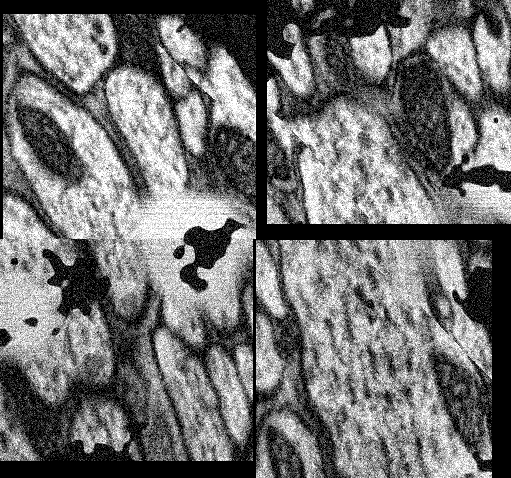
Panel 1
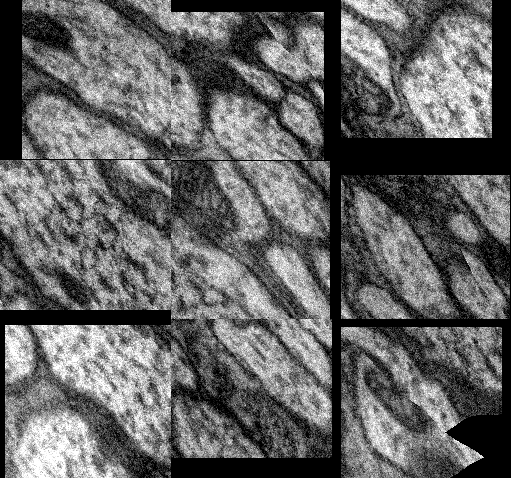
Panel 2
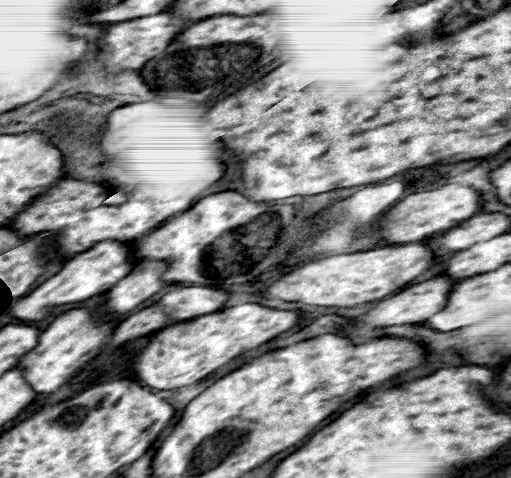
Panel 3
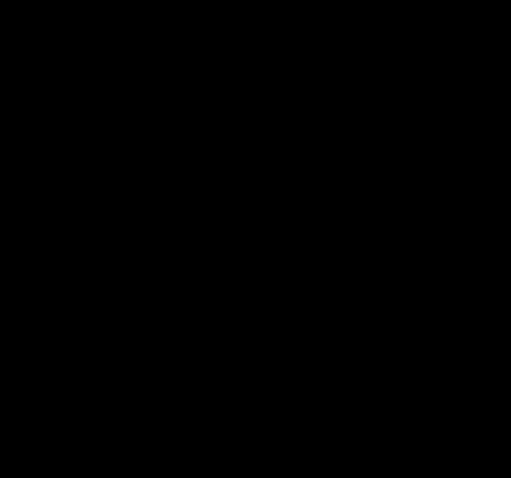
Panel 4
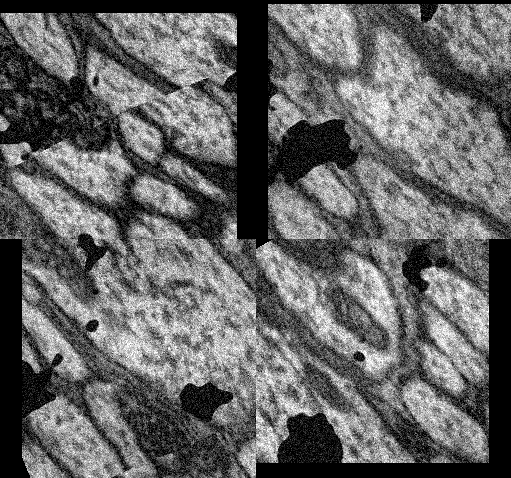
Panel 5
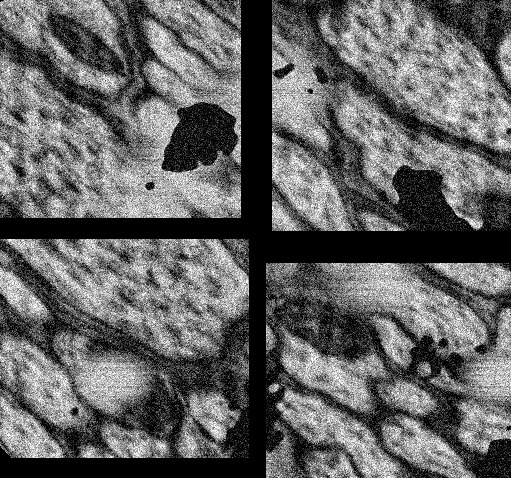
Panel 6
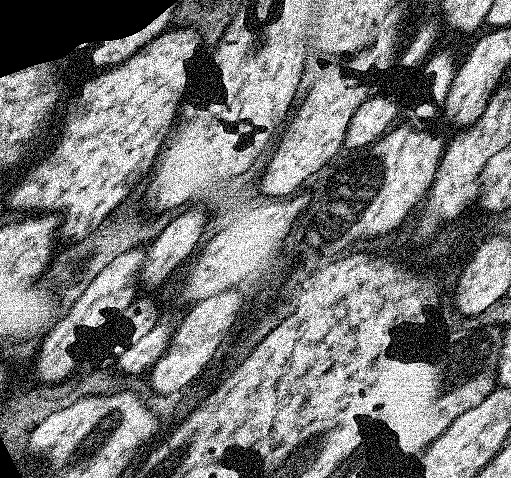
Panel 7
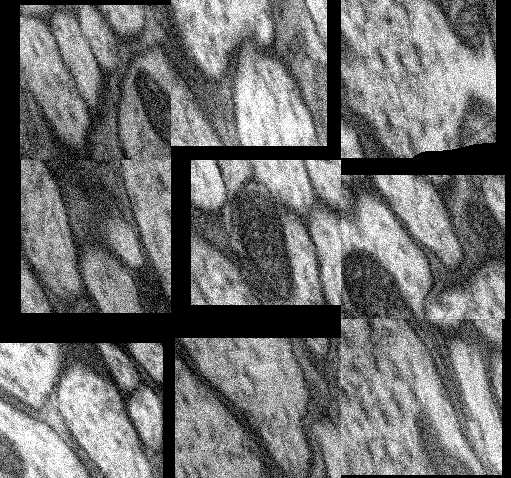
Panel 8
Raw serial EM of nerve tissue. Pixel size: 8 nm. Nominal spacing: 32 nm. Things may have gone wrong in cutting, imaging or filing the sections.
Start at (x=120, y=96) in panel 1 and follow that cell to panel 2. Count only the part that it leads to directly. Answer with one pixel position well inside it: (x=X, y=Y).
(x=250, y=129)

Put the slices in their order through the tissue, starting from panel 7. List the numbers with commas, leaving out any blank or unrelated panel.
7, 5, 2, 8, 3, 6, 1

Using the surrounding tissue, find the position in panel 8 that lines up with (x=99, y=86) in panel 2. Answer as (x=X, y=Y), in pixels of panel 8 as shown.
(x=219, y=360)

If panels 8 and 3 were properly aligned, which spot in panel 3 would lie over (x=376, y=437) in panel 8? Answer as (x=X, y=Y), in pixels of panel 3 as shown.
(x=418, y=89)

